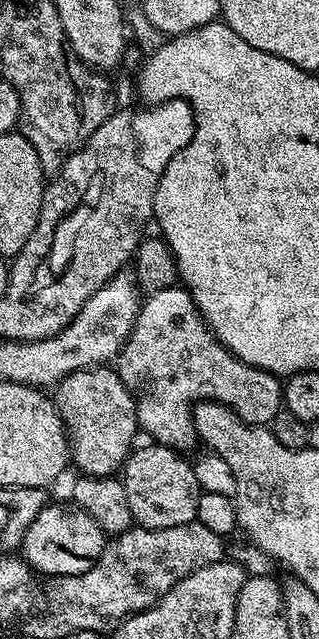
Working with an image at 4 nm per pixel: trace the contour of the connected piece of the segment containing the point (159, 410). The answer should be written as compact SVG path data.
M183 286L159 290L144 297L137 312L135 326L115 357L115 370L123 386L137 403L137 422L140 431L144 435L146 432L149 435L146 437L150 441L165 444L168 448L186 450L185 448L191 447L193 443L198 443L199 437L193 430L191 409L200 401L214 400L219 404L225 404L239 419L258 426L272 425L273 419L283 408L282 381L267 370L252 368L251 365L244 364L242 360L231 355L205 324L191 294Z

